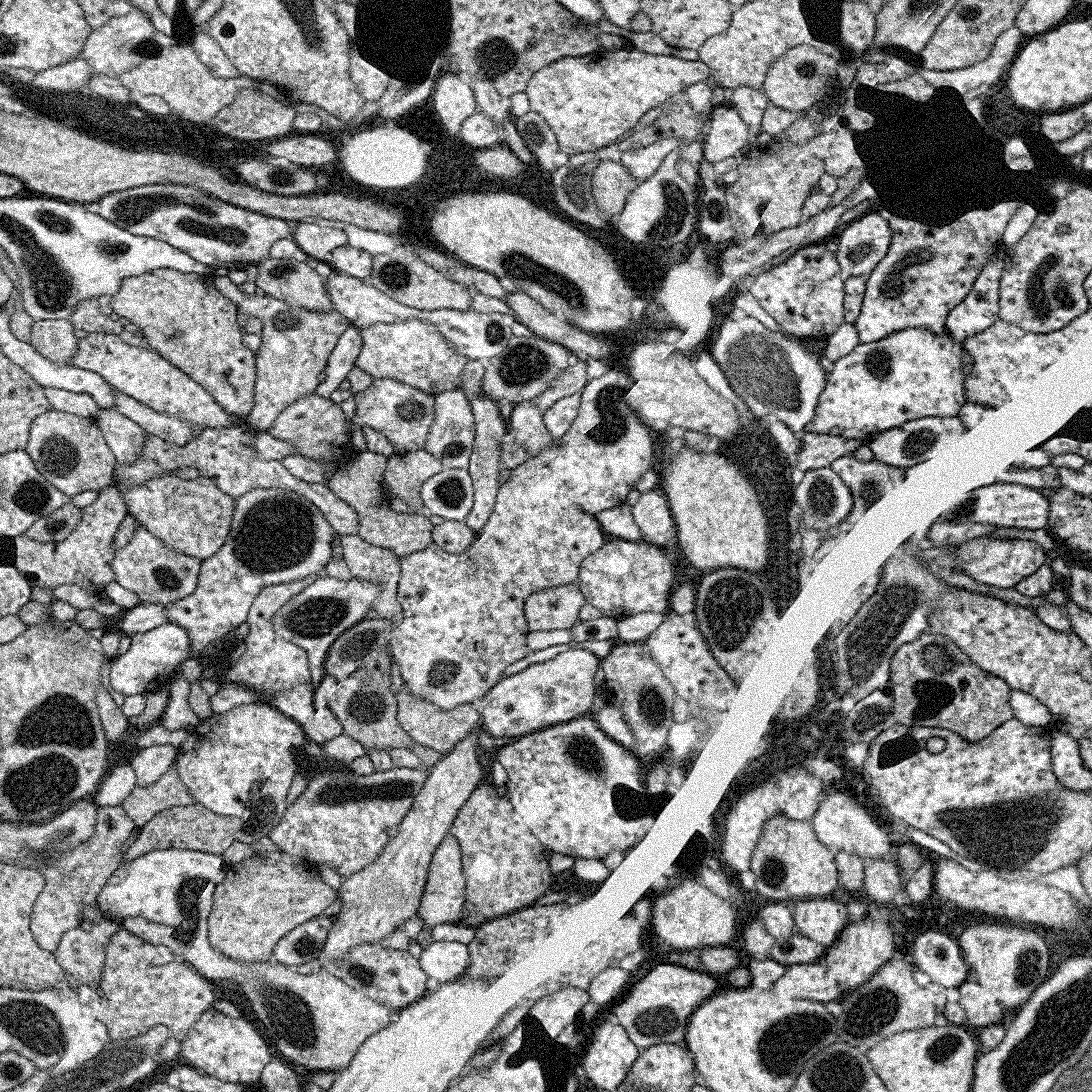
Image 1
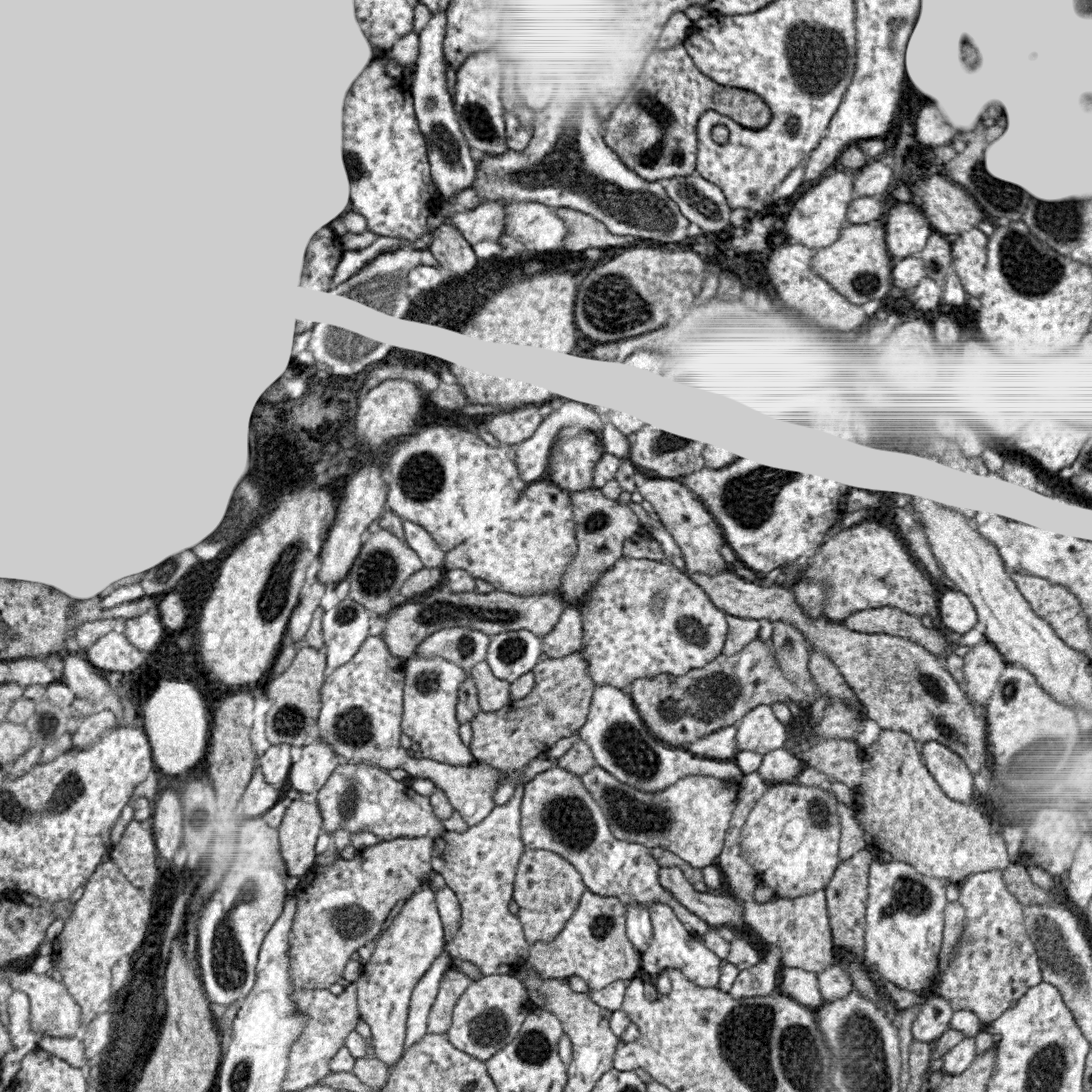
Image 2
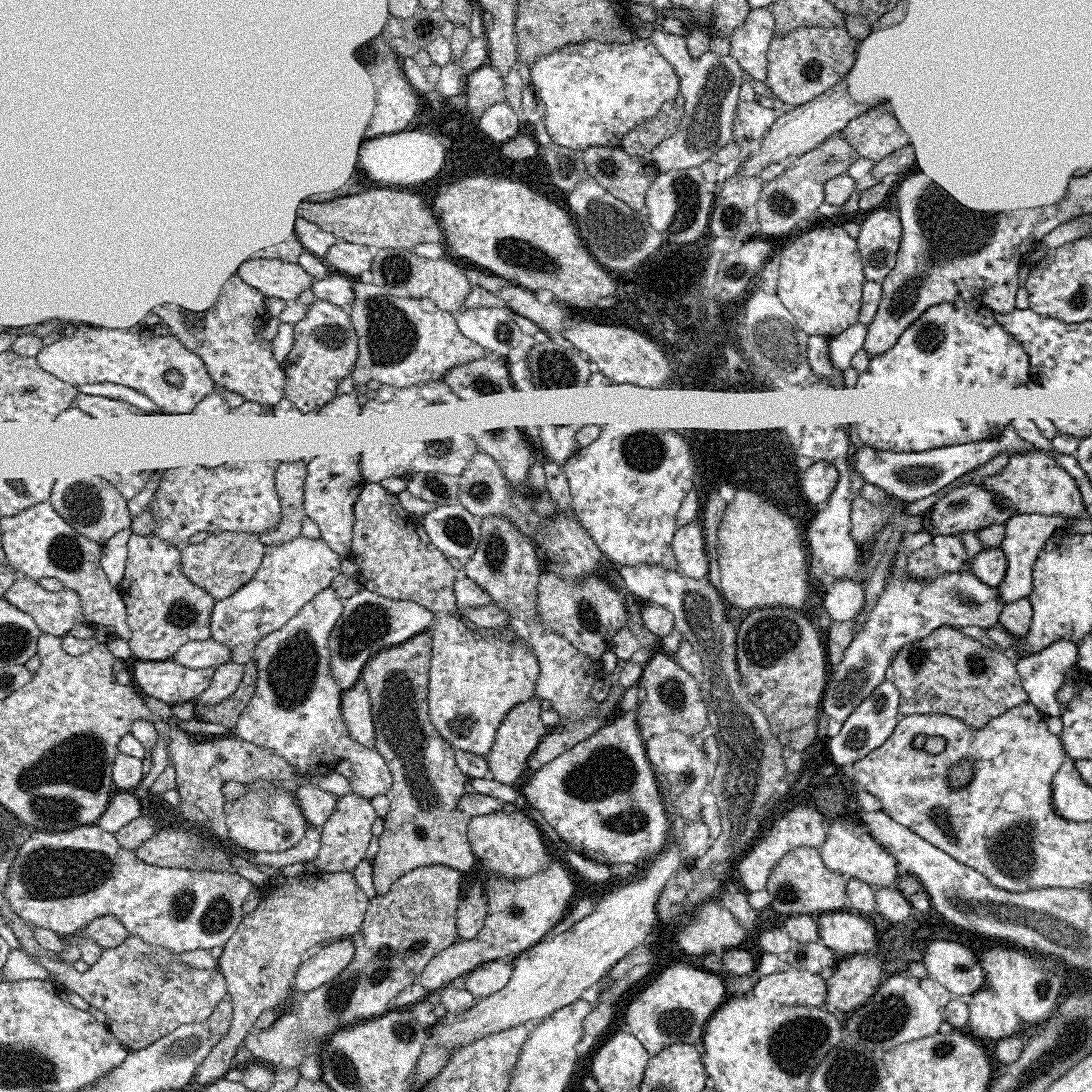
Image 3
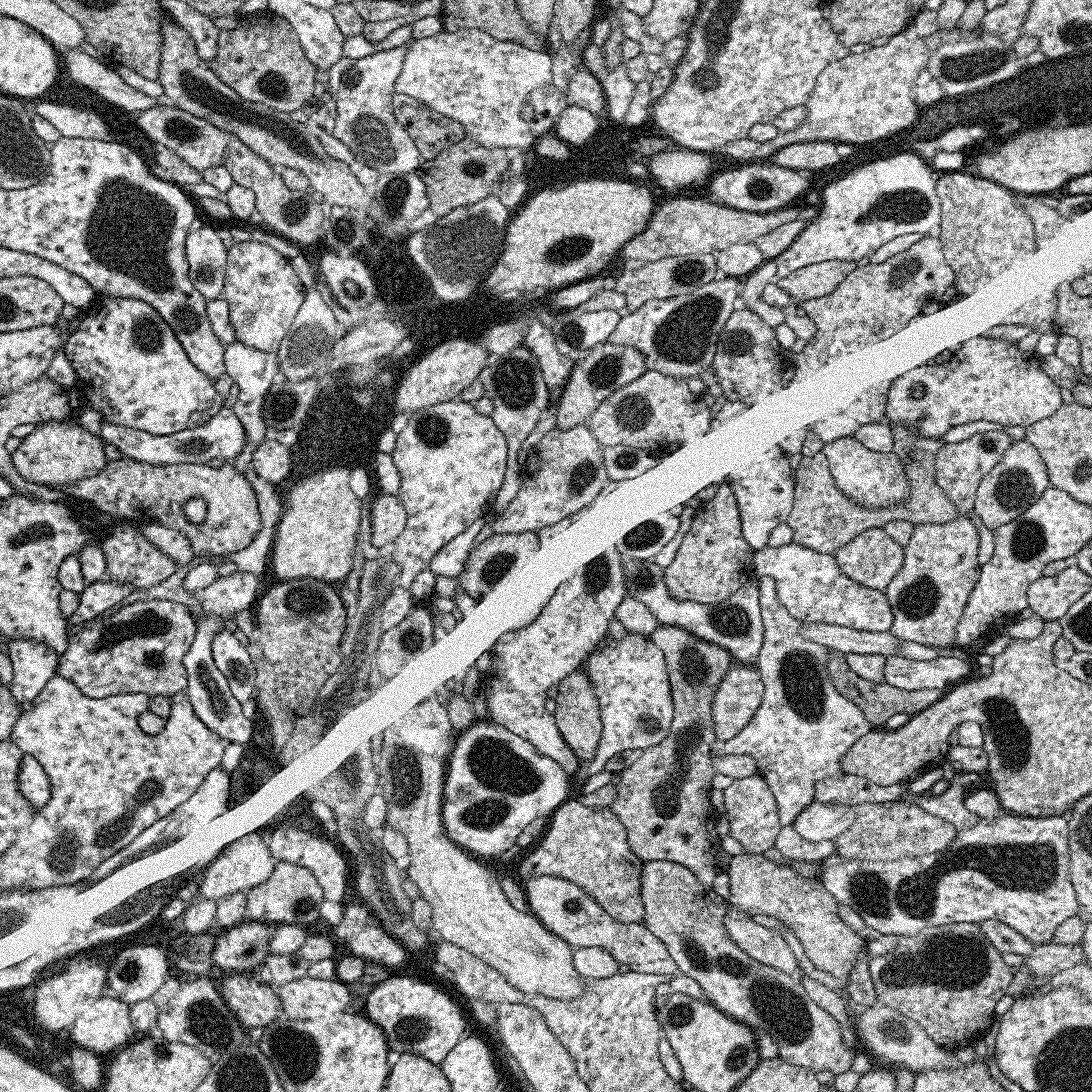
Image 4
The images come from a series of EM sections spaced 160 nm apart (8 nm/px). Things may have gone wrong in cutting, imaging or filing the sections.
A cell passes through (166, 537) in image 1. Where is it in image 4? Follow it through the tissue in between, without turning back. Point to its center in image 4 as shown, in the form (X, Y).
(871, 558)

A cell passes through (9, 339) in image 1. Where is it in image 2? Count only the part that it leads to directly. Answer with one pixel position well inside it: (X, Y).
(424, 995)

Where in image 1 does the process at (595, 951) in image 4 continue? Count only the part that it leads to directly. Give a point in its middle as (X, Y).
(442, 962)

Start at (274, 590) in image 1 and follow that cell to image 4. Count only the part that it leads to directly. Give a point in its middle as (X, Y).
(803, 727)

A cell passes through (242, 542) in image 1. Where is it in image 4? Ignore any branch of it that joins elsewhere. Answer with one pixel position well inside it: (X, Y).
(809, 585)

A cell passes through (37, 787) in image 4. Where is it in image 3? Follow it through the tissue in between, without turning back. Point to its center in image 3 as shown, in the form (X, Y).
(1072, 801)

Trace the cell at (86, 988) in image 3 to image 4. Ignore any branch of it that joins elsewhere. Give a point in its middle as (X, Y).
(947, 978)

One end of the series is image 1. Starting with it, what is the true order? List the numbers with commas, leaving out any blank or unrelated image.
1, 2, 3, 4

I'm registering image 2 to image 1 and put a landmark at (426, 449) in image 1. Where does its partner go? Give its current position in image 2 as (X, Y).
(464, 681)

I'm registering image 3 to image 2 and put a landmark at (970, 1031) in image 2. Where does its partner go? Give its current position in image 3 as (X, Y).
(76, 975)

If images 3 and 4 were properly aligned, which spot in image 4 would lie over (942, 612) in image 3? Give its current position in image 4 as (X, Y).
(145, 591)

